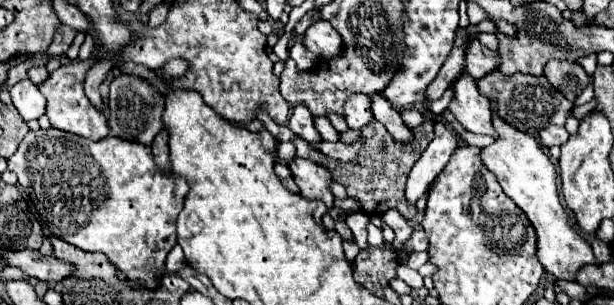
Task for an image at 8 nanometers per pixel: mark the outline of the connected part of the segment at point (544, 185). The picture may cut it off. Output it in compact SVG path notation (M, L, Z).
M490 99L492 115L494 115L494 131L498 133L498 139L482 147L480 157L482 163L496 175L498 183L502 185L504 193L526 213L530 223L536 229L538 235L538 259L544 265L546 271L550 271L556 279L574 281L576 271L586 263L596 263L592 255L592 247L570 227L568 217L560 205L558 193L556 193L556 171L552 161L544 155L538 141L518 131L516 127L510 127L510 123L502 121L500 115L494 111L494 99Z

